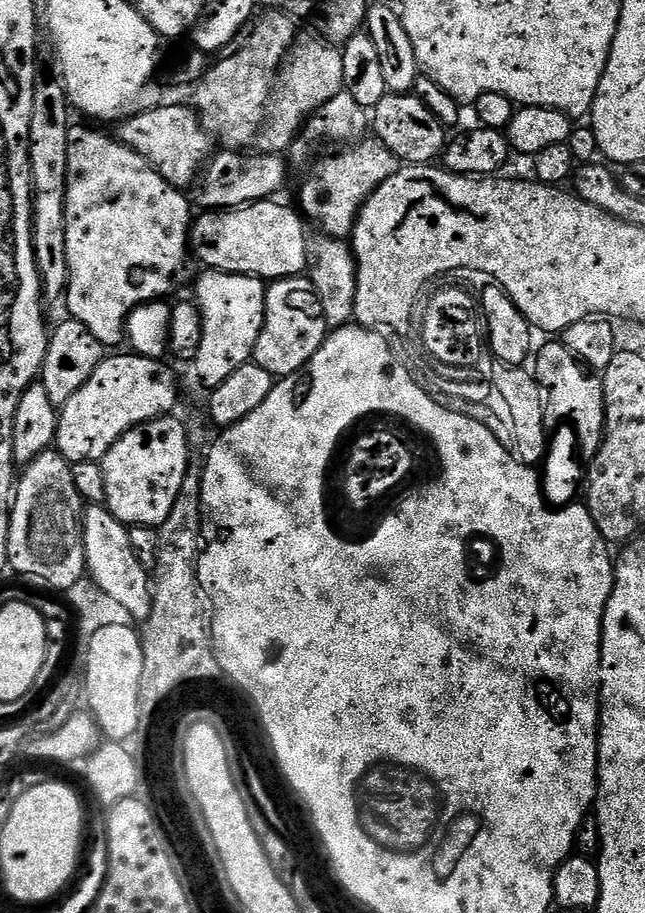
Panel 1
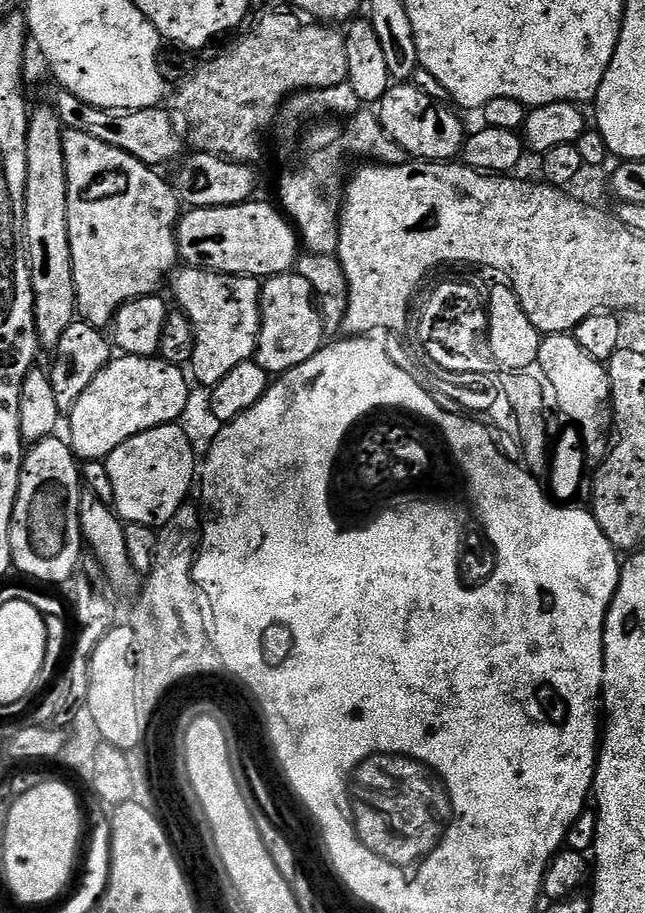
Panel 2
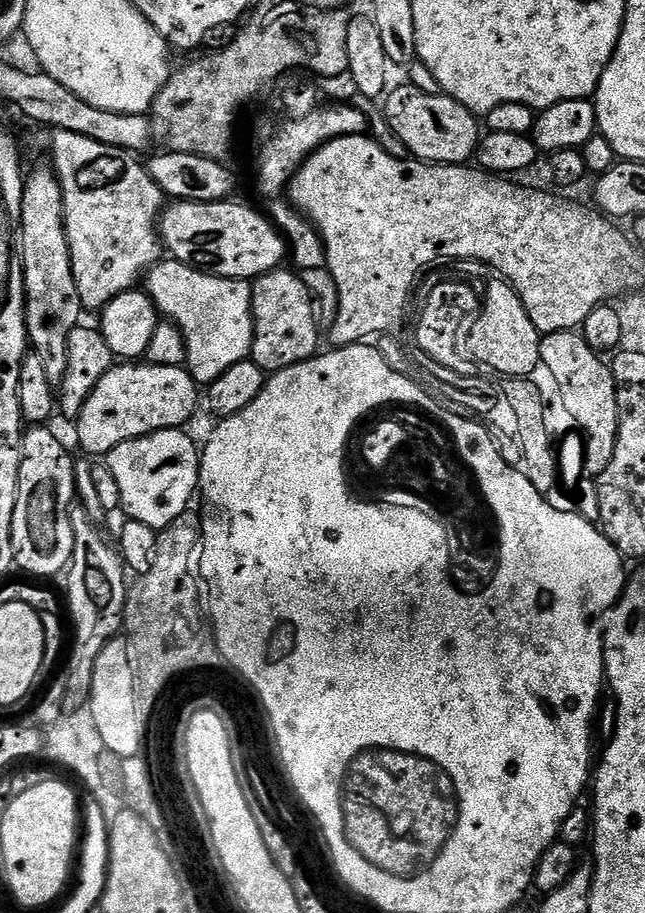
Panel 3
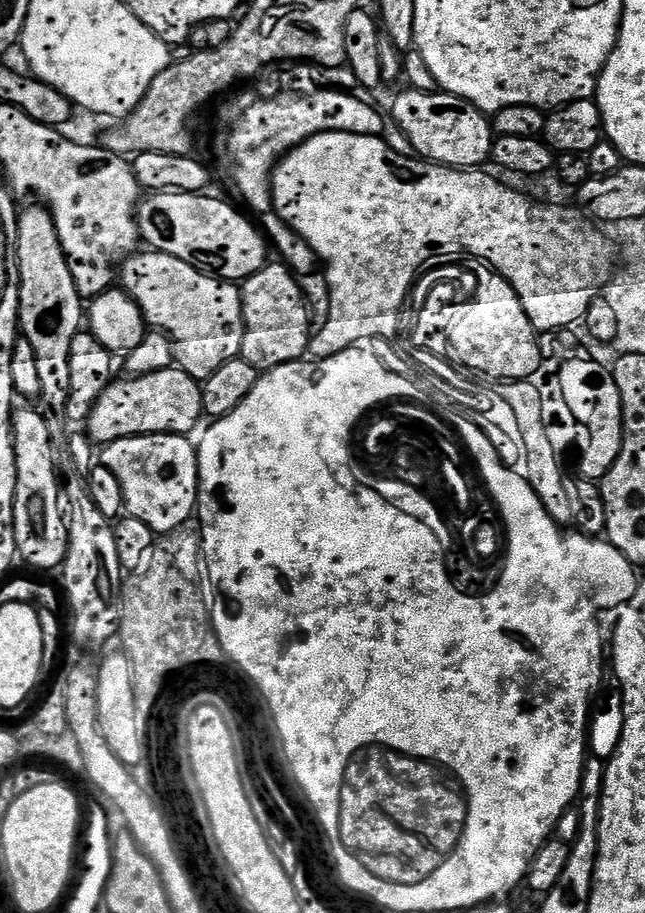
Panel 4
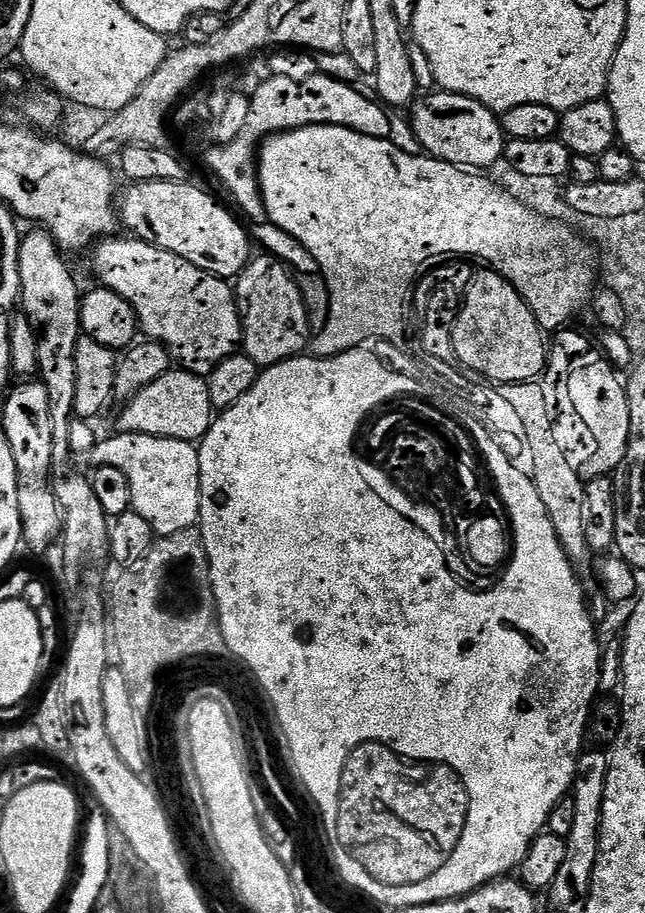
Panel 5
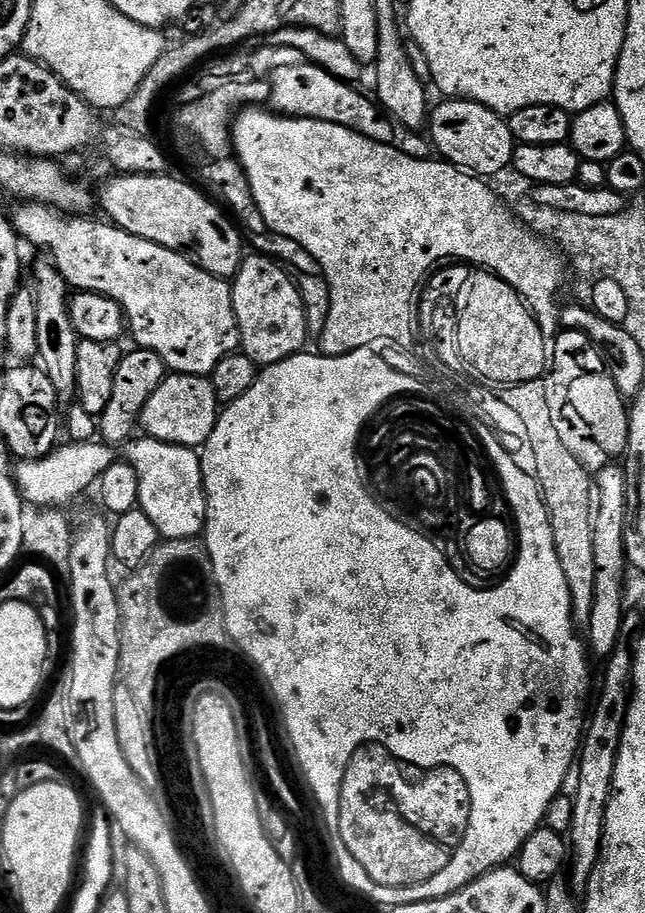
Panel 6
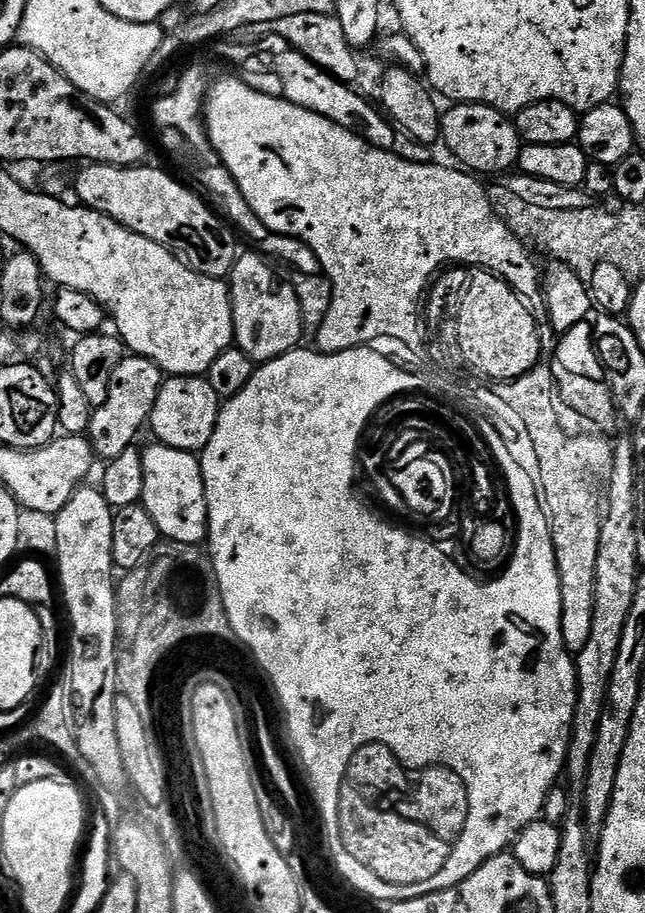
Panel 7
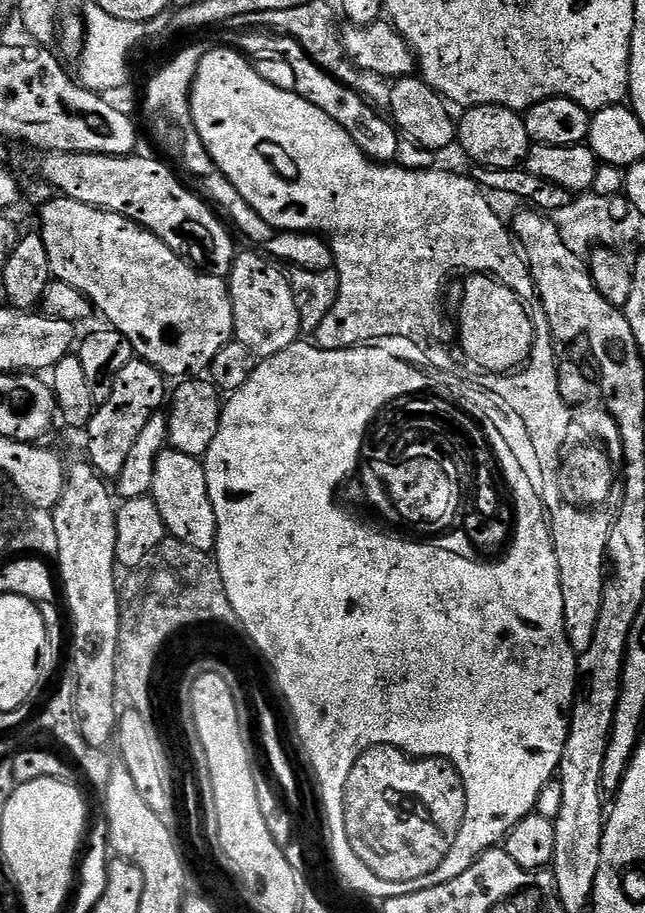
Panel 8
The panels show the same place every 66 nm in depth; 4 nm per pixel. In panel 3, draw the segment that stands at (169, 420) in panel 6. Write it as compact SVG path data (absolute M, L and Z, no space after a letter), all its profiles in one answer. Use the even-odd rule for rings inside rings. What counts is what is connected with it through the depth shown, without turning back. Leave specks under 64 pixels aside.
M120 362L98 382L86 398L80 416L74 422L76 440L92 458L107 457L122 442L163 428L185 427L184 423L196 412L198 385L187 367L162 366L147 362Z

